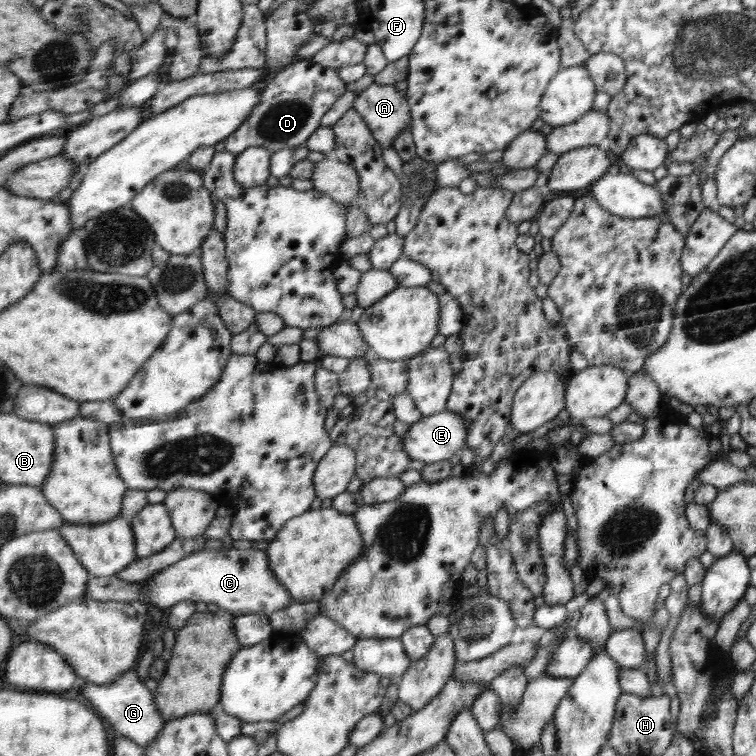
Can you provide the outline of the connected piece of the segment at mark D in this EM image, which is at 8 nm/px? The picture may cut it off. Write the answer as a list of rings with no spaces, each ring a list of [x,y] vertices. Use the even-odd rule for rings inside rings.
[[[312,58],[296,60],[292,65],[286,65],[280,70],[273,71],[264,80],[264,89],[262,90],[264,100],[260,105],[254,106],[248,120],[236,132],[230,134],[229,138],[225,139],[225,150],[237,155],[244,153],[251,146],[264,146],[272,152],[278,152],[285,148],[294,148],[304,144],[318,128],[321,128],[322,114],[329,112],[330,108],[344,96],[346,92],[344,81],[345,79],[340,80],[336,76],[336,69],[315,63]]]

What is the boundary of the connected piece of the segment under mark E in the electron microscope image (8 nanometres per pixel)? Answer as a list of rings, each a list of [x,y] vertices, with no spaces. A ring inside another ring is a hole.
[[[450,410],[422,416],[422,420],[410,424],[404,438],[405,449],[414,460],[425,463],[449,460],[468,441],[468,420]]]

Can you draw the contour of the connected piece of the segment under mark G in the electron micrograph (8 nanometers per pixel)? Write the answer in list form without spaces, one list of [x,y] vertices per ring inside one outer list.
[[[126,670],[122,678],[118,677],[110,684],[94,684],[86,681],[81,688],[82,694],[94,709],[98,710],[98,714],[102,714],[102,718],[106,718],[120,736],[126,736],[126,739],[139,746],[146,748],[152,744],[167,724],[161,710],[156,707],[155,694],[148,690],[143,681],[138,680],[134,670]]]

